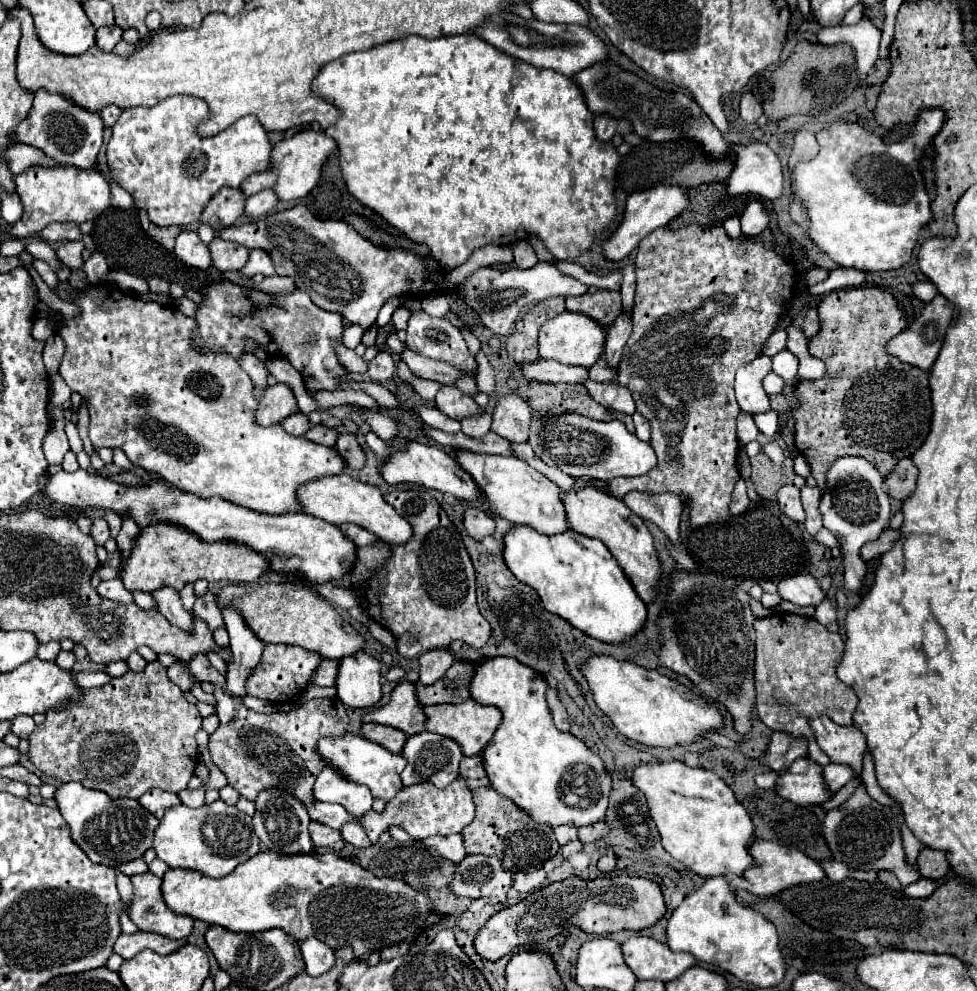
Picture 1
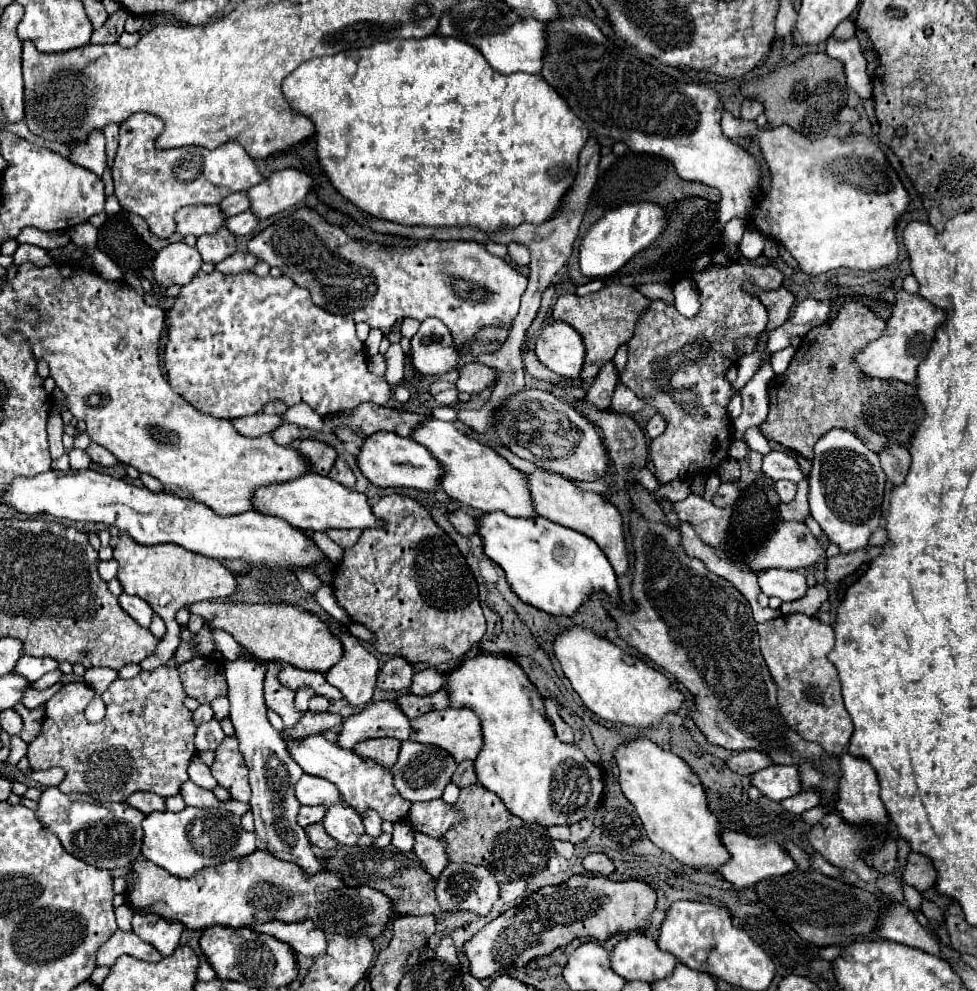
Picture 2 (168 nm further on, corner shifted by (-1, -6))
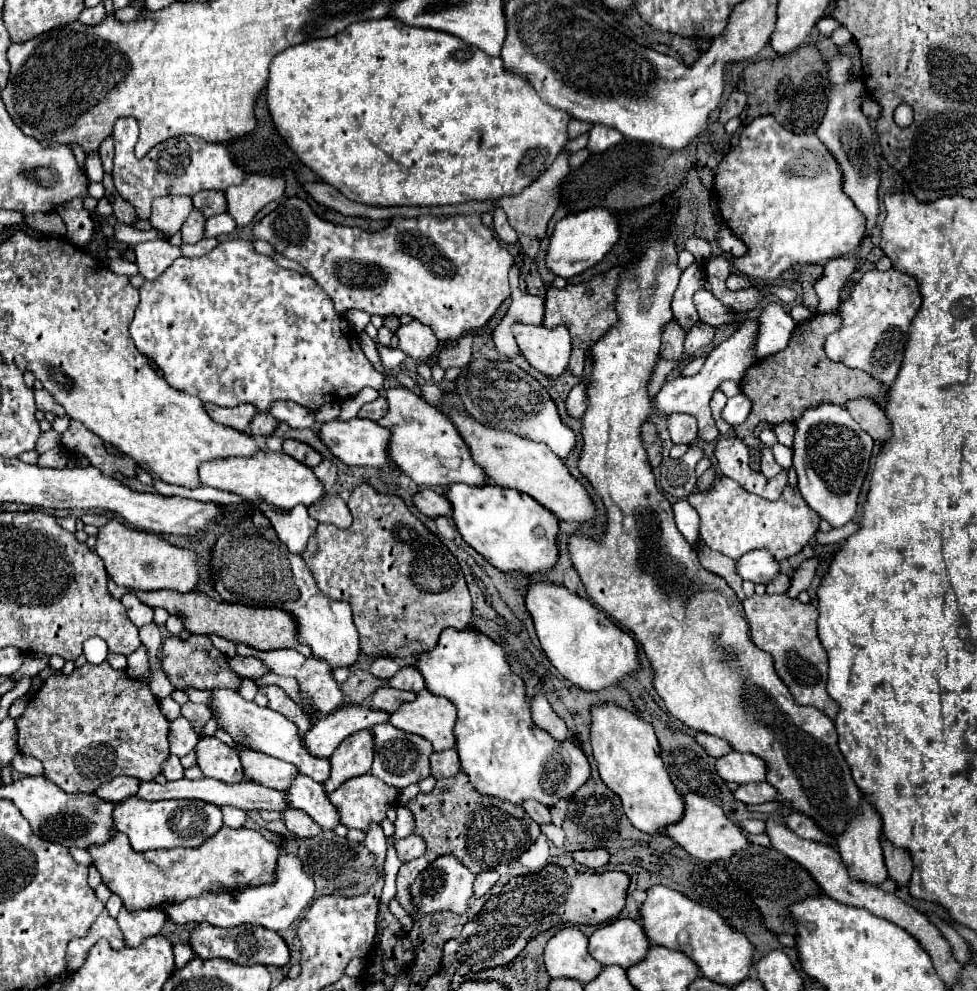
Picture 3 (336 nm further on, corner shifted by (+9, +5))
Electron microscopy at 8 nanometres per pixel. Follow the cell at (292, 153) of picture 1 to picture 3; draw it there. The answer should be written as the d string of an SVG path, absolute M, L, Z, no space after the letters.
M249 174L243 184L231 186L227 196L227 212L235 218L237 226L249 224L255 214L269 202L281 198L285 194L285 178L283 176L263 176Z

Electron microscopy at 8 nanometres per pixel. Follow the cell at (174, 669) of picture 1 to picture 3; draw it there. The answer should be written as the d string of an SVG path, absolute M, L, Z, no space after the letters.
M191 636L187 640L167 638L163 642L163 672L171 680L173 688L197 688L197 690L217 690L217 688L237 688L237 674L229 668L227 656L219 652L207 638L207 642L199 636Z

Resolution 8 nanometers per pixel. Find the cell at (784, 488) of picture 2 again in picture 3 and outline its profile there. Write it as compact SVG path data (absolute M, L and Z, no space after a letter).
M765 450L763 456L761 456L761 472L763 472L767 478L773 478L773 476L777 476L777 474L781 472L781 466L773 460L773 454L771 454L769 450Z

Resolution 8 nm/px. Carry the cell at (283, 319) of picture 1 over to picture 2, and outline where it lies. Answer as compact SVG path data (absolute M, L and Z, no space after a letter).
M199 271L195 273L195 277L191 279L191 283L181 287L181 293L175 297L173 307L169 307L165 311L165 325L167 325L167 345L165 345L165 353L163 353L163 363L165 363L165 371L167 371L167 381L169 385L175 385L177 393L185 397L185 401L191 401L191 405L195 405L201 413L207 413L211 417L219 417L219 419L237 419L237 417L245 417L245 415L255 415L261 413L263 407L269 401L283 401L287 407L293 407L297 403L307 403L319 417L327 417L339 411L351 411L355 407L359 407L365 401L371 401L375 405L387 405L391 399L391 385L387 383L387 379L381 375L373 375L367 369L367 355L363 349L363 343L357 339L355 335L355 323L349 317L343 315L331 315L329 311L317 307L311 301L311 295L307 289L295 285L289 277L281 275L281 277L259 277L253 271L251 273L205 273Z

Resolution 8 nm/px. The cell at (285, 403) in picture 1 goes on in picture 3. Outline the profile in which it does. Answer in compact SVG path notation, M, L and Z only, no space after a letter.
M207 404L205 410L215 422L219 422L223 426L231 426L235 430L247 430L253 416L257 414L257 408L253 408L251 404L241 404L235 408L219 408L219 406Z

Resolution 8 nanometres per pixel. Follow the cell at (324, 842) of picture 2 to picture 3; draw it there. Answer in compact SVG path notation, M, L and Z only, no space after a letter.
M289 808L283 816L285 816L287 830L293 832L293 836L297 836L297 838L313 838L313 836L321 834L321 828L303 810Z

